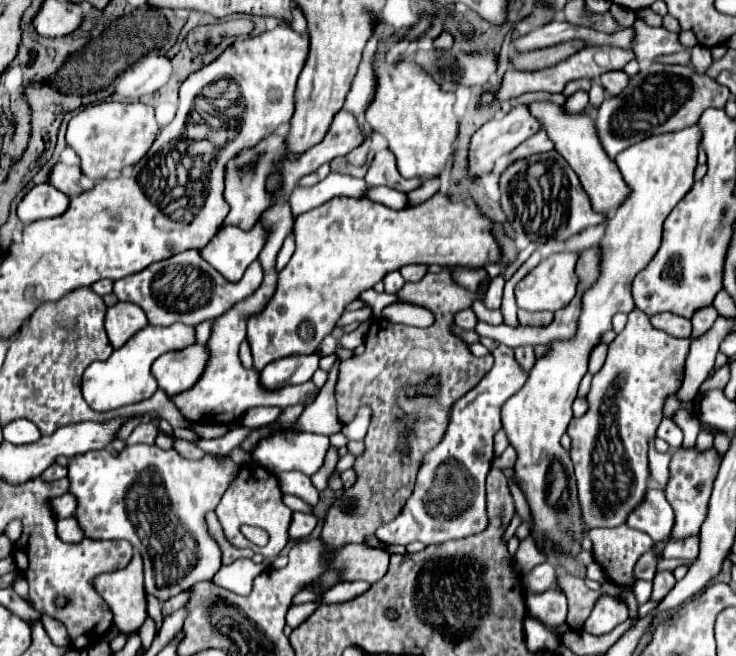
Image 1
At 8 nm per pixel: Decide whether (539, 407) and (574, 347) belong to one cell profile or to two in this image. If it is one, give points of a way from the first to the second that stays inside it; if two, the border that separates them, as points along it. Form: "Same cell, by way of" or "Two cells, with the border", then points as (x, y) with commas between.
Same cell, by way of (555, 377)

